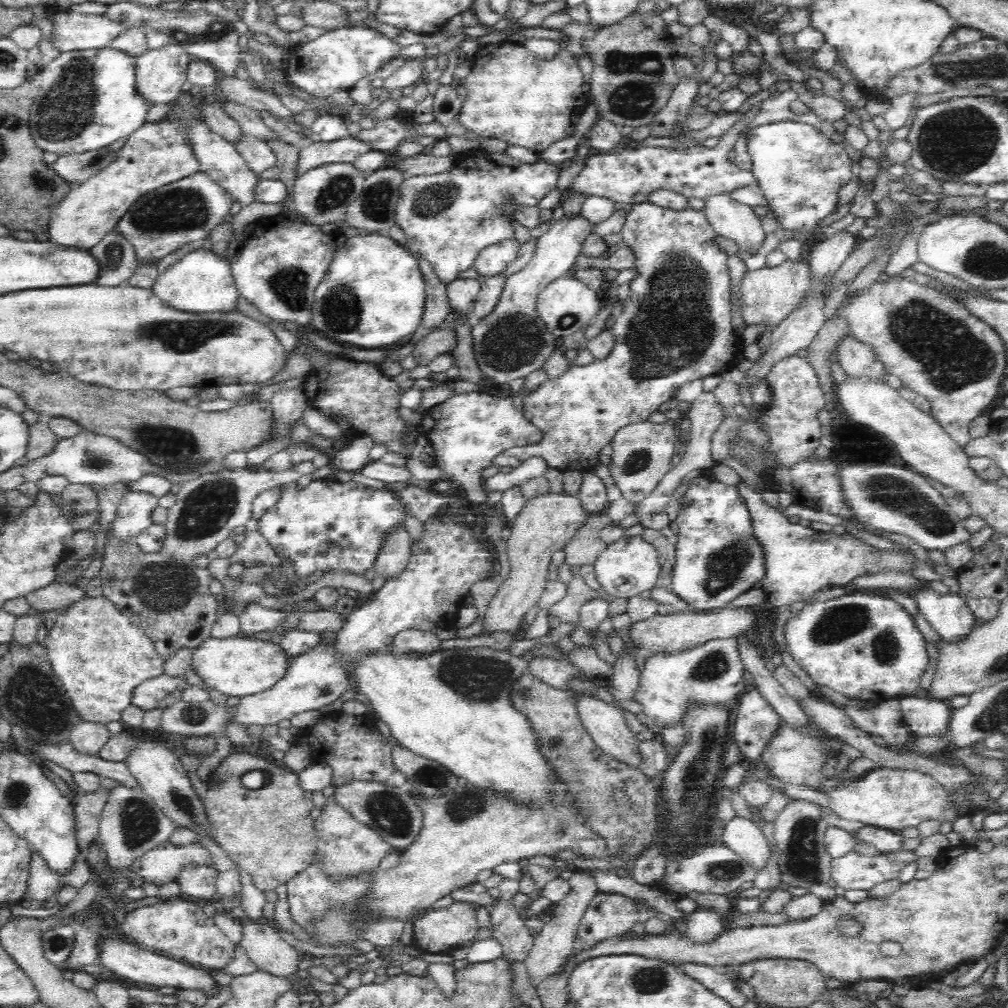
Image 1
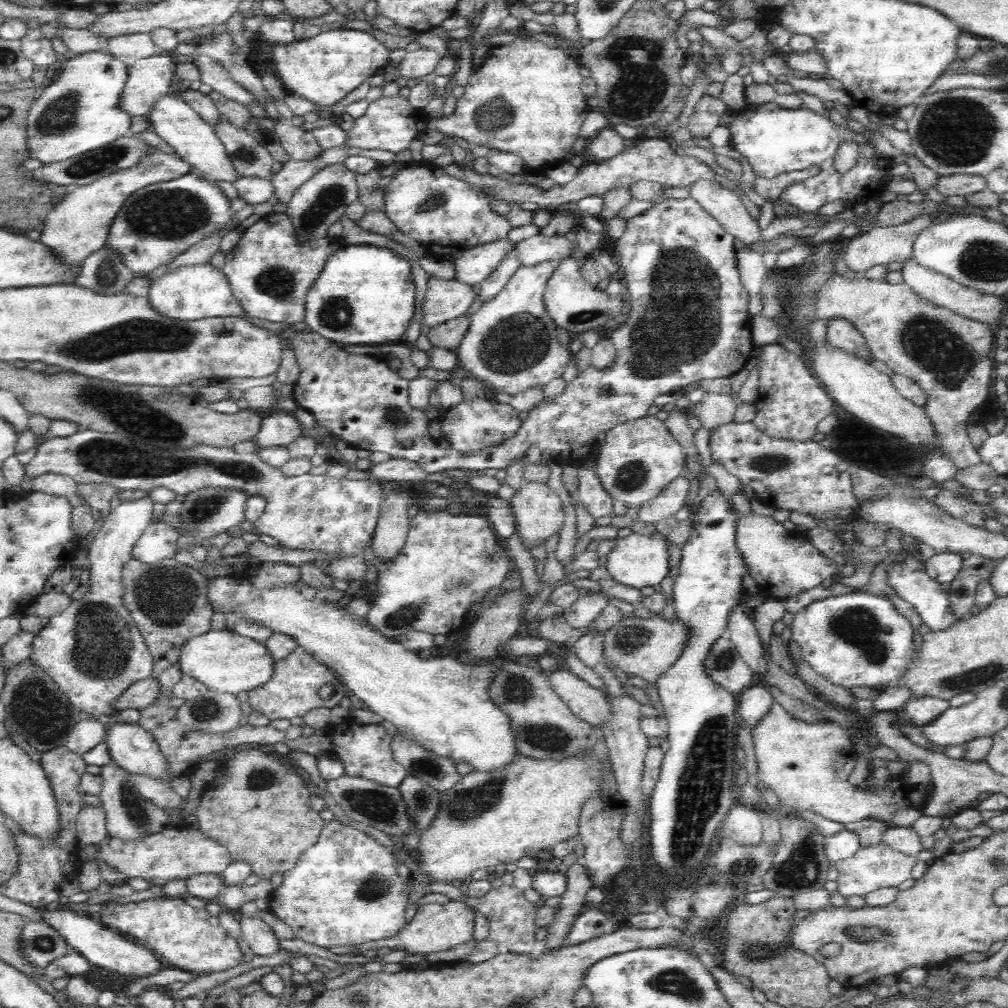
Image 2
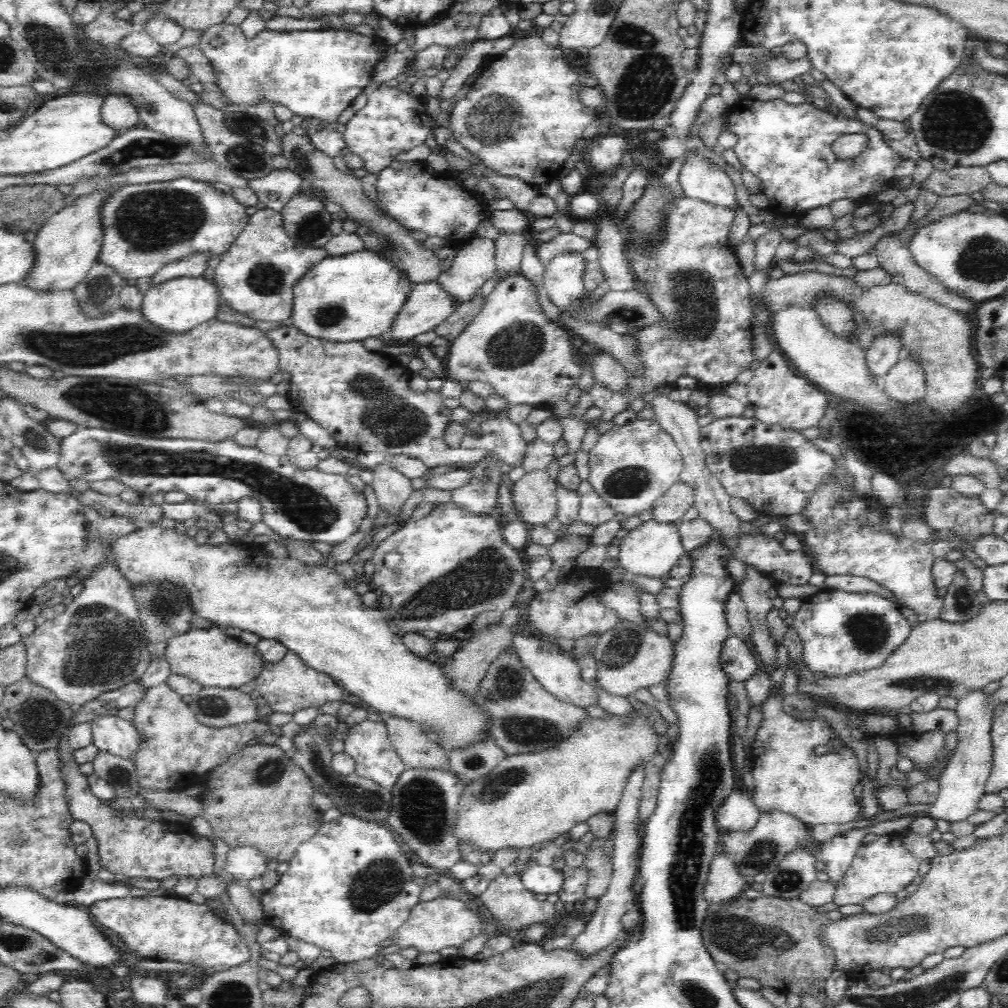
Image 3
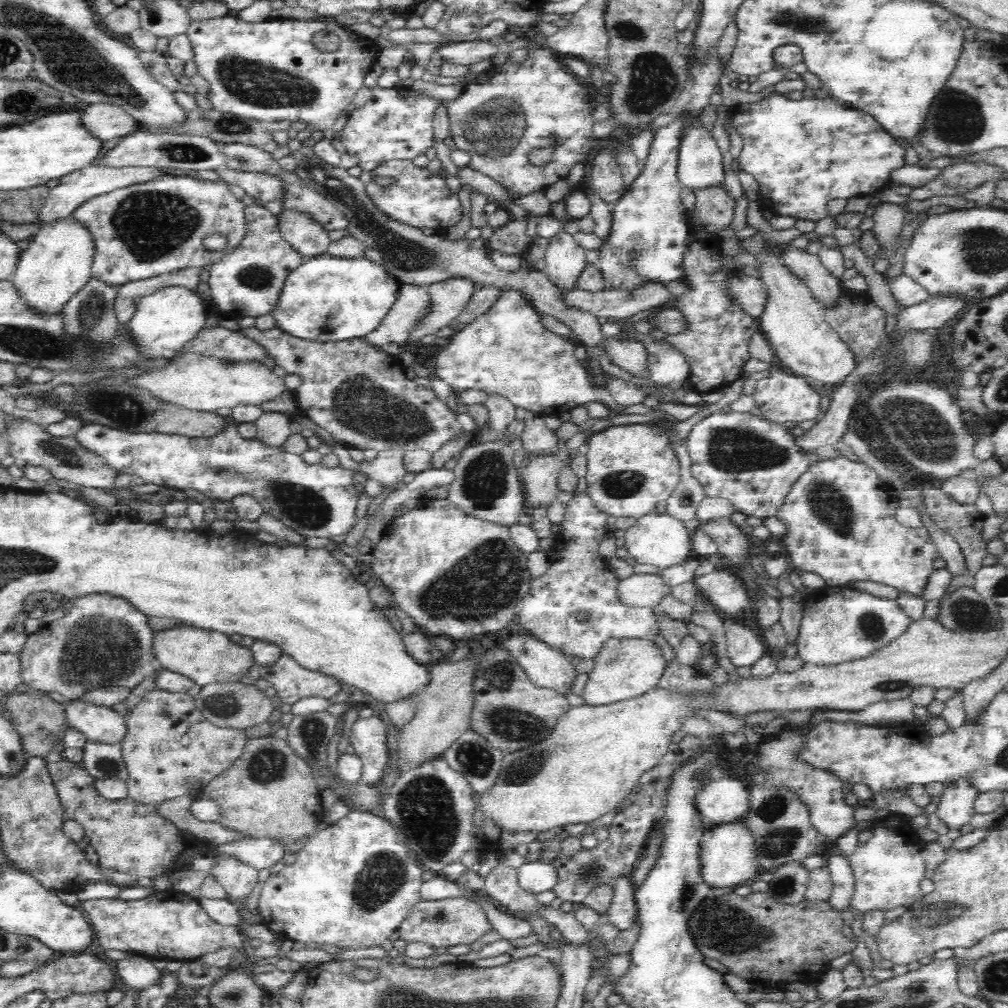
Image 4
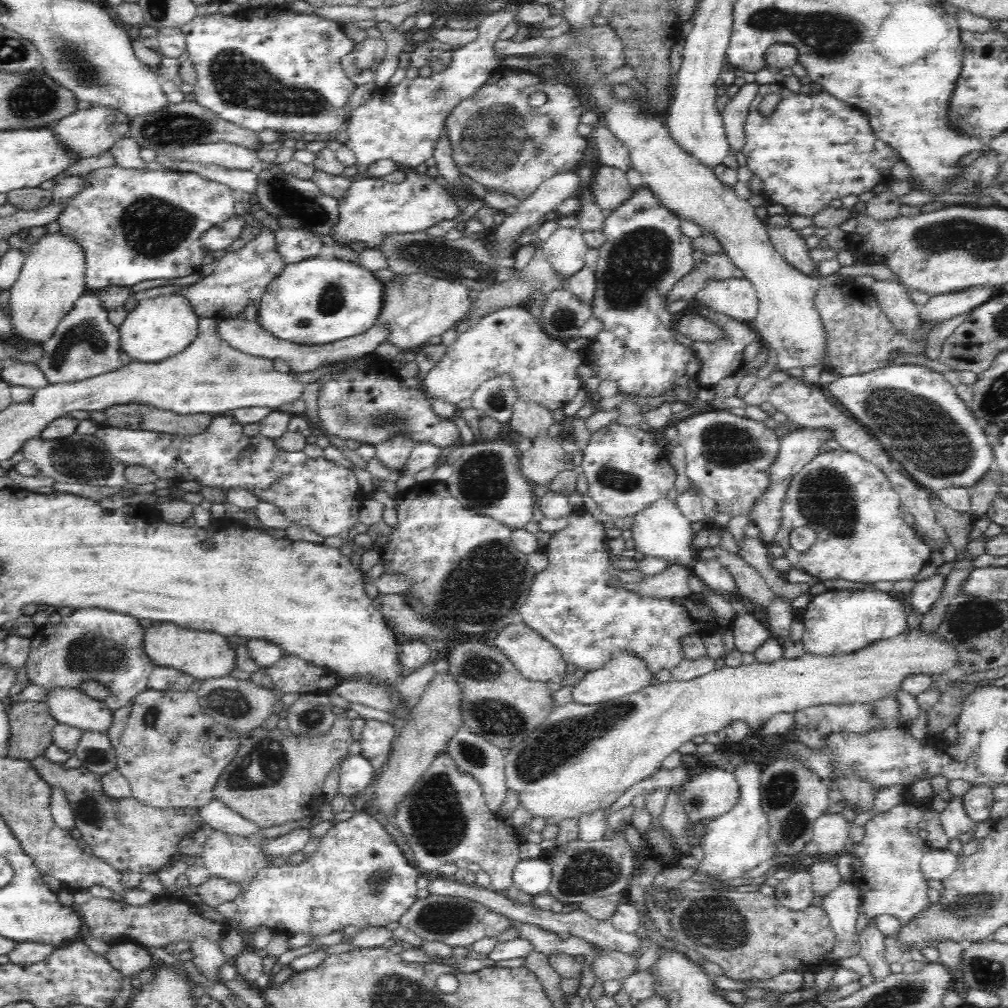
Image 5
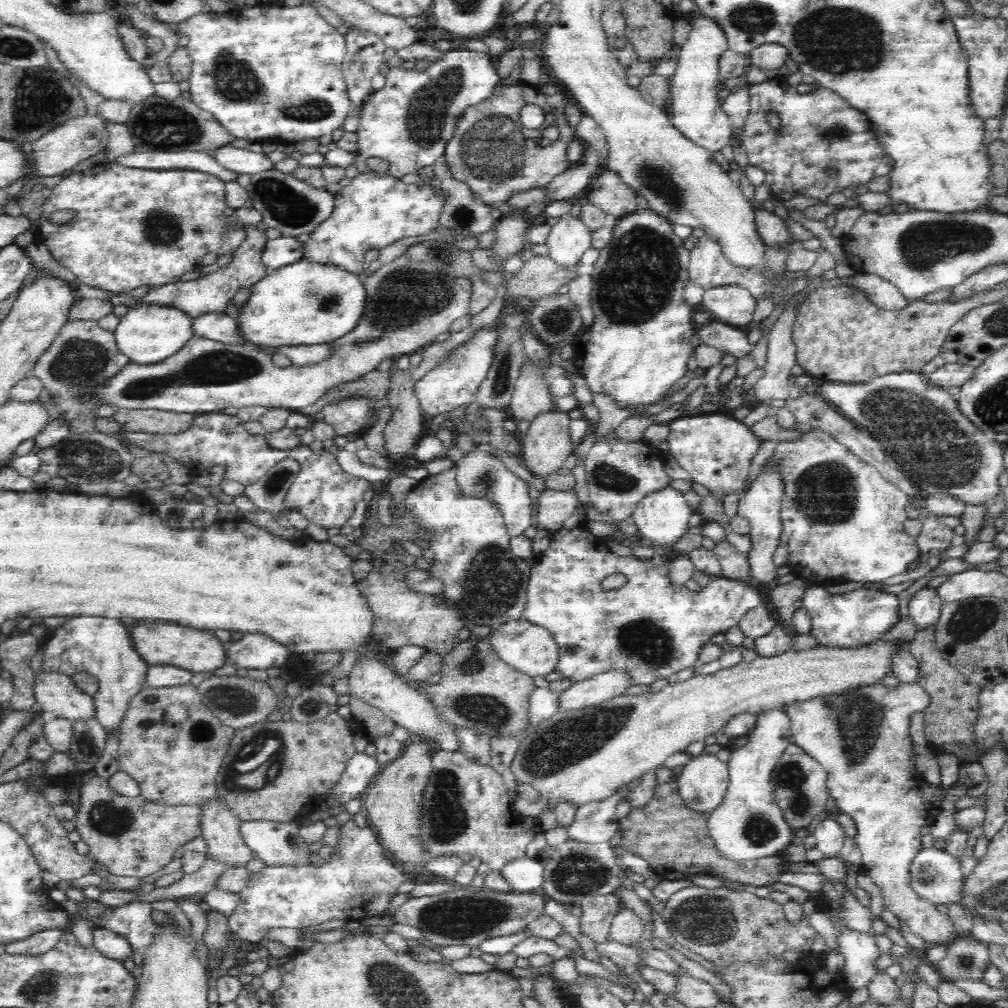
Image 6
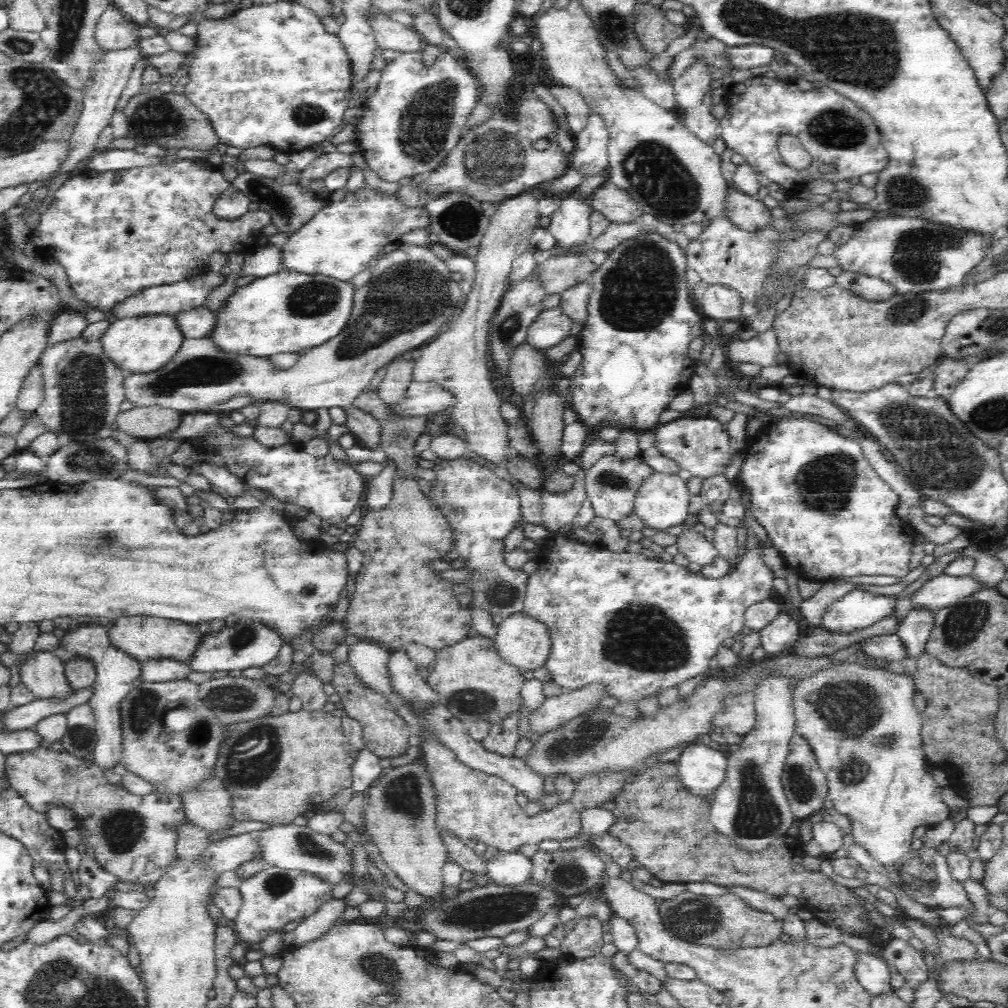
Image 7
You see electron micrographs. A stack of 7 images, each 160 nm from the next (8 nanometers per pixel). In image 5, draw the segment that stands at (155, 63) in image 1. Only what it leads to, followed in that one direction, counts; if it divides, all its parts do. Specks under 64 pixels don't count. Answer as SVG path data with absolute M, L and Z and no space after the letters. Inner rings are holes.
M91 106L87 110L77 110L66 116L52 128L56 137L80 159L100 155L112 148L118 140L129 137L133 118L111 107Z

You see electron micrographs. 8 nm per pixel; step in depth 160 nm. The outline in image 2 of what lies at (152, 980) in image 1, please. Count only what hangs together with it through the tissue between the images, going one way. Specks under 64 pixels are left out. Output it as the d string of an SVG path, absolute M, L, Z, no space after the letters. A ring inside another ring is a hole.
M52 906L51 910L48 907L48 911L42 913L42 918L46 924L60 933L69 948L77 950L86 960L89 960L93 967L105 968L112 970L112 972L118 972L118 974L124 974L124 976L134 976L134 978L154 976L165 969L155 954L148 948L124 939L120 933L116 933L116 930L113 931L92 921L85 916L85 913Z

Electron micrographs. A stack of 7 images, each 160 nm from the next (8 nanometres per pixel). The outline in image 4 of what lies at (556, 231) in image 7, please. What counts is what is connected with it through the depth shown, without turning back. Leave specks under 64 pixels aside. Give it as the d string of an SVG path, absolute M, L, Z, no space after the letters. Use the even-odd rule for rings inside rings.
M561 231L550 239L542 272L552 285L567 293L576 289L578 277L586 264L585 250L578 246L573 236Z

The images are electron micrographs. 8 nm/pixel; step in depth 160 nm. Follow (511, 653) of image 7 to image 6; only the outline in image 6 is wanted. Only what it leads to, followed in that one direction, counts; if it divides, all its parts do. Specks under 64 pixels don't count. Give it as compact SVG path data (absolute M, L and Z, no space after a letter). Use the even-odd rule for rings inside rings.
M524 619L512 620L512 622L502 624L498 630L491 632L487 640L502 661L528 676L545 678L550 672L557 670L559 649L552 634L546 628L530 624Z

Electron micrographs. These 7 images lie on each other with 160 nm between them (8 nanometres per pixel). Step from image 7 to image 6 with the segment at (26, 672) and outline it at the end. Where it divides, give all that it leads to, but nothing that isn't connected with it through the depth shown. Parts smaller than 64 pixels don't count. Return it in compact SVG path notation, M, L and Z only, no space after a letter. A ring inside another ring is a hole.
M35 673L36 705L51 718L69 722L96 720L96 702L62 673Z

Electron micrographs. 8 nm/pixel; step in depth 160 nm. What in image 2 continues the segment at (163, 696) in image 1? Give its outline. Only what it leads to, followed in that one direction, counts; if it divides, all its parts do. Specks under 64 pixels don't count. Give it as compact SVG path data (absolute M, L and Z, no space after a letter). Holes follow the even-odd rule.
M152 676L135 682L130 685L130 688L126 689L126 692L122 696L119 696L120 700L116 704L116 709L122 711L126 708L132 708L140 712L146 710L156 700L160 700L162 689L162 685L158 682L158 679Z

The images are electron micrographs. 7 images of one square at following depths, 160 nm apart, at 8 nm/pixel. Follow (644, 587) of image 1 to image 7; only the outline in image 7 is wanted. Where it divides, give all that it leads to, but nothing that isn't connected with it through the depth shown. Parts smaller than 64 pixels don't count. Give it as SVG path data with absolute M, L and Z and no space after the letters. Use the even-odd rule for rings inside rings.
M654 471L639 488L633 513L642 519L644 527L664 532L686 522L690 497L686 481L678 475Z

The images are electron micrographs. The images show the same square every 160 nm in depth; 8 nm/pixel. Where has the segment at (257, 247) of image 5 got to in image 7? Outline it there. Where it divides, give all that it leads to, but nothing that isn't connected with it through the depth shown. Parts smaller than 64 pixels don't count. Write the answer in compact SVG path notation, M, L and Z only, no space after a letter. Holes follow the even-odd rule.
M209 271L202 275L191 277L174 284L162 284L162 286L151 286L141 290L134 296L129 296L126 300L118 303L113 308L113 314L119 319L126 316L144 316L148 314L179 315L190 309L206 307L208 296L214 288L218 288L225 280L225 276L220 272Z

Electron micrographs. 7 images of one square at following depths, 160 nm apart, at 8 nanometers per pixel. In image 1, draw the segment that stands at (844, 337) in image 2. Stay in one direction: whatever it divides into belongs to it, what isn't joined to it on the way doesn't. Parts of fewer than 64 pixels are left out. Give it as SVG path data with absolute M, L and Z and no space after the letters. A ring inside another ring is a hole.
M851 334L838 345L837 360L849 378L869 378L882 383L888 382L888 372L874 356L872 347L859 343Z

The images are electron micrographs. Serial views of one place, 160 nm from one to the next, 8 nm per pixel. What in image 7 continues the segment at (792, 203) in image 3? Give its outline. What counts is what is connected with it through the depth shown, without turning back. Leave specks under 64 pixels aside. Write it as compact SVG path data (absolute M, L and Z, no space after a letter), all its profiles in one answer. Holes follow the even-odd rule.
M759 71L744 83L730 87L727 105L728 113L720 120L726 147L740 154L745 163L758 168L759 174L789 194L804 190L808 183L820 179L834 184L839 181L859 181L864 175L880 174L889 162L872 118L830 88L812 88L808 92L801 92L796 84L782 82ZM781 133L795 135L816 162L802 171L787 166L777 148ZM824 164L834 164L836 171L830 174L820 172Z

